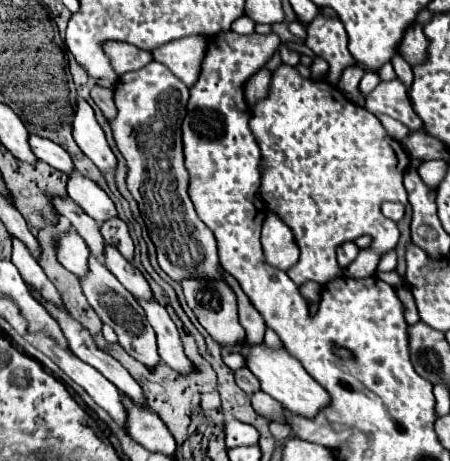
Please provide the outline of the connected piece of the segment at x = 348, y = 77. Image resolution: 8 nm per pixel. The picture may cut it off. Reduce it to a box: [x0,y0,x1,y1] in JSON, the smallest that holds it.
[337,65,365,107]

